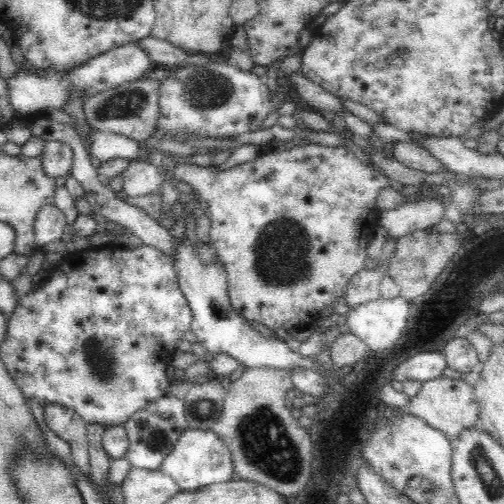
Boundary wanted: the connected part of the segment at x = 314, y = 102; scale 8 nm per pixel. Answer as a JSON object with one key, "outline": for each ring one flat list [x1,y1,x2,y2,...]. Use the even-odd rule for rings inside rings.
{"outline":[[299,70,296,71,296,73,291,73,284,77,287,77,288,80,294,84,296,94,298,94,302,100,305,100,310,106,313,106,320,112,328,110,328,112,338,114,338,112,347,111,344,105,342,105,339,96,326,92,319,84,312,83,308,78,304,77]]}

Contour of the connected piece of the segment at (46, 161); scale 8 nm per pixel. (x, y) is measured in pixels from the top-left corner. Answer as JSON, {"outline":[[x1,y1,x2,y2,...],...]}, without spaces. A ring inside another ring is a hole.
{"outline":[[50,139,45,141,40,157,43,171,48,178,65,176,71,172,73,150,63,140]]}

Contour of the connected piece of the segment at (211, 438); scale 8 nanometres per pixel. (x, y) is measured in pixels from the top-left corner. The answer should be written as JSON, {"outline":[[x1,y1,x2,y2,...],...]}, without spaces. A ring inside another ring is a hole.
{"outline":[[188,428,181,432,174,448,170,450,170,454,166,454,159,468,175,480,179,491,194,491,209,484,230,482,235,473,228,447,211,429]]}

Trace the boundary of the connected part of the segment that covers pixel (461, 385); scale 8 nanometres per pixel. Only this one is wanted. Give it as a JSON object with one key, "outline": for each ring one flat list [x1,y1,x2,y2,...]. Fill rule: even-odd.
{"outline":[[442,376,422,382,418,394,409,400,410,415,426,422,431,428,445,434,451,441,460,436,460,432,472,429,479,416,479,404,472,384,462,379,450,379]]}

